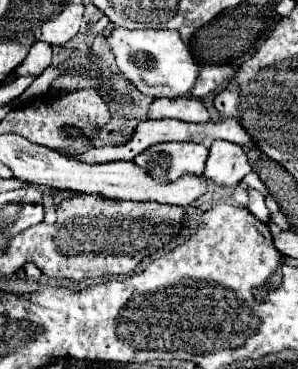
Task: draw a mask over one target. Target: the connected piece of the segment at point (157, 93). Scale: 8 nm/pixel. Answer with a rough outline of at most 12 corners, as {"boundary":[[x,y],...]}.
{"boundary":[[115,28],[123,76],[151,98],[183,98],[199,64],[177,30]]}

